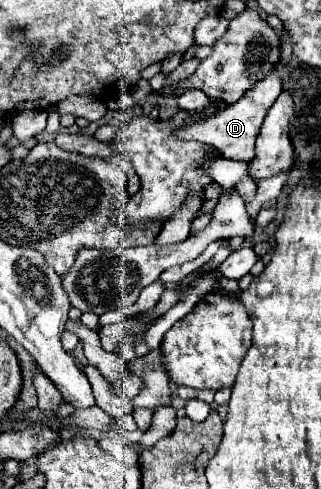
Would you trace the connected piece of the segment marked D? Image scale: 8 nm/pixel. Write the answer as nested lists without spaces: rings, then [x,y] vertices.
[[[282,38],[282,62],[274,68],[274,74],[268,74],[262,82],[258,82],[258,86],[254,86],[254,90],[250,90],[250,94],[242,96],[234,106],[226,106],[222,112],[218,112],[216,116],[208,118],[202,124],[190,124],[190,126],[182,126],[178,130],[178,140],[198,140],[204,144],[212,144],[220,150],[220,154],[224,158],[230,160],[242,160],[242,162],[250,162],[250,158],[254,158],[254,142],[258,138],[258,130],[270,110],[270,106],[276,102],[276,98],[282,92],[282,84],[280,84],[280,72],[284,68],[286,58],[292,54],[292,46],[290,40]]]

